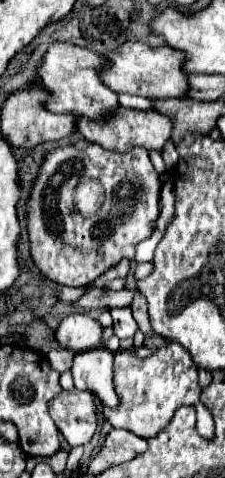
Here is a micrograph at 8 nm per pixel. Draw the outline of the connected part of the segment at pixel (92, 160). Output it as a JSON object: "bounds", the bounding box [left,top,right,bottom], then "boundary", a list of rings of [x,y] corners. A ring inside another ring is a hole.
{"bounds":[25,140,161,288],"boundary":[[[77,140],[67,146],[57,146],[55,150],[51,150],[45,156],[41,170],[33,182],[31,192],[29,192],[27,206],[25,206],[29,250],[31,250],[31,258],[33,258],[35,266],[43,274],[47,274],[49,278],[53,278],[55,282],[59,282],[63,286],[79,288],[79,286],[91,284],[107,268],[119,264],[123,258],[131,260],[135,256],[135,246],[153,234],[151,224],[159,216],[159,194],[161,194],[159,174],[153,168],[145,148],[133,148],[129,152],[119,154],[115,150],[105,150],[89,140]],[[79,176],[83,176],[81,180],[95,178],[105,188],[105,202],[103,202],[101,210],[89,218],[85,218],[77,212],[75,202],[71,198],[75,192],[75,186],[79,182]]]}

